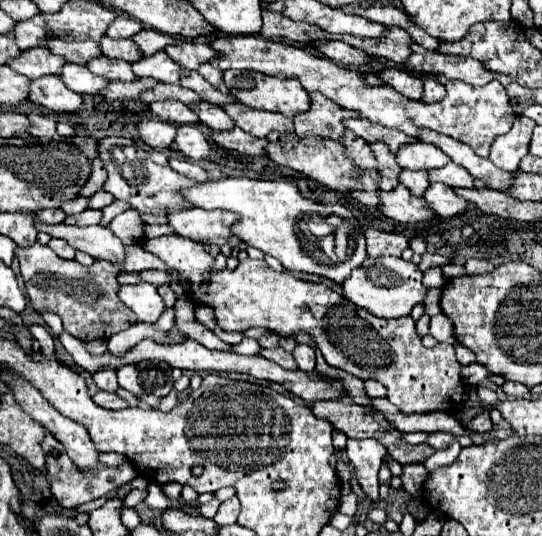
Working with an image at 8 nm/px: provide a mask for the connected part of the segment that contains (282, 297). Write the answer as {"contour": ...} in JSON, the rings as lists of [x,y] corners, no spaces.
{"contour":[[[165,235],[157,239],[147,239],[143,243],[143,249],[157,255],[163,259],[169,267],[177,269],[183,273],[183,277],[191,283],[191,297],[199,303],[205,303],[215,309],[215,319],[217,325],[223,331],[247,331],[251,327],[267,327],[273,331],[279,331],[281,335],[301,335],[307,333],[315,339],[321,355],[331,367],[343,369],[359,379],[375,379],[385,385],[387,389],[387,399],[403,413],[403,415],[413,415],[413,413],[429,413],[429,411],[445,411],[445,413],[457,413],[463,405],[463,395],[465,395],[465,385],[461,381],[461,363],[455,359],[453,345],[449,343],[437,343],[435,347],[427,349],[421,345],[421,339],[415,331],[415,321],[407,317],[397,317],[397,319],[379,319],[371,311],[363,307],[355,307],[349,299],[337,295],[323,283],[313,283],[313,281],[303,281],[287,271],[273,271],[267,265],[259,265],[259,259],[245,259],[237,265],[235,271],[219,271],[211,273],[209,267],[213,263],[213,257],[205,251],[201,243],[189,241],[179,235]]]}

